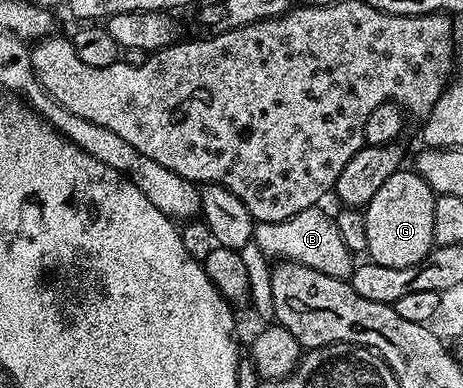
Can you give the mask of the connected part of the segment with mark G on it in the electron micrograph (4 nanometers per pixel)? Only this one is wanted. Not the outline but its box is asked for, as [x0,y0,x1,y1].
[363,168,435,270]

